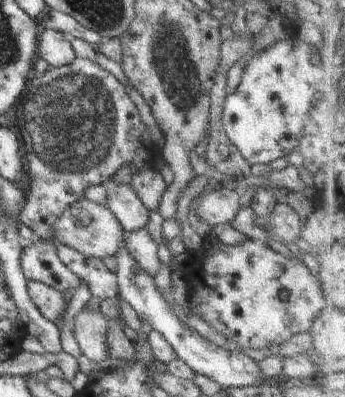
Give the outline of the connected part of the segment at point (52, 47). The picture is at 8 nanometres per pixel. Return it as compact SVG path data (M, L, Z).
M41 29L40 30L39 38L38 38L38 57L41 57L43 60L45 60L45 62L47 62L47 64L49 65L49 68L69 65L76 58L75 52L70 42L68 40L65 40L63 36L64 34L61 32L58 32L57 30L52 30L52 29Z

